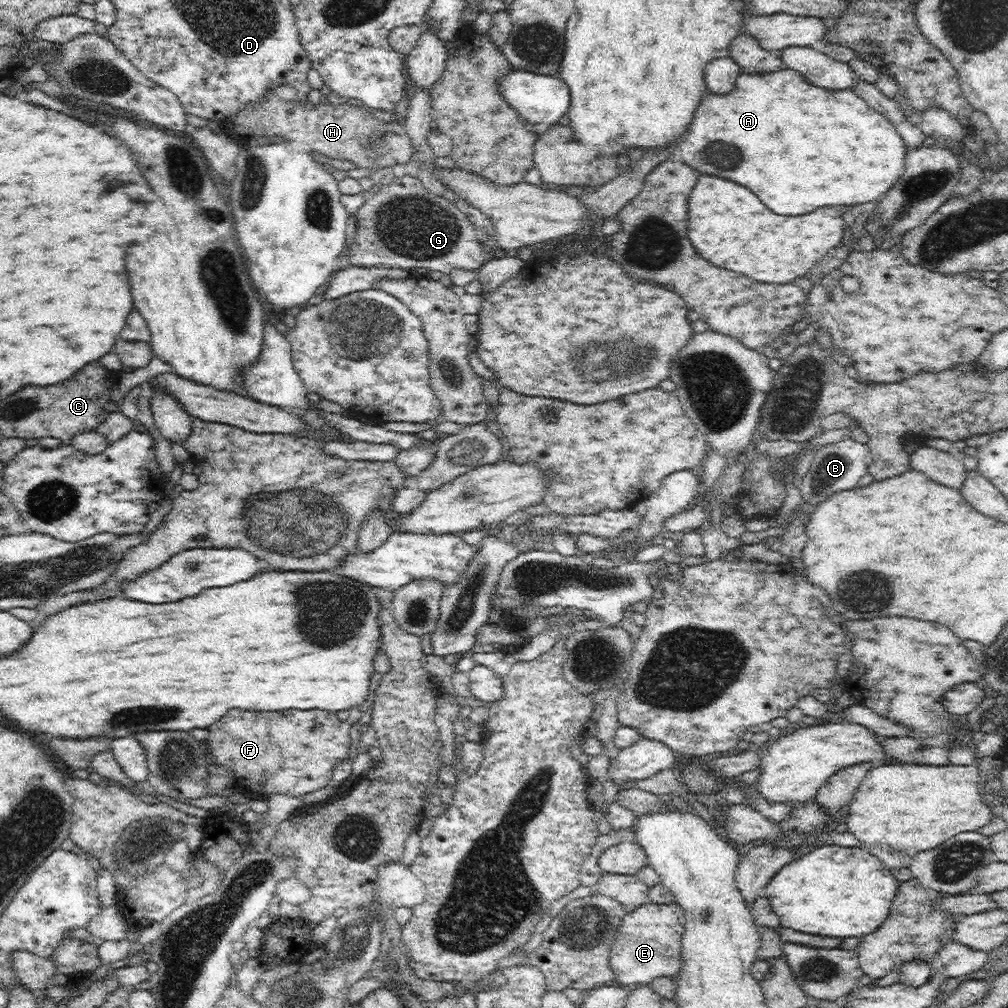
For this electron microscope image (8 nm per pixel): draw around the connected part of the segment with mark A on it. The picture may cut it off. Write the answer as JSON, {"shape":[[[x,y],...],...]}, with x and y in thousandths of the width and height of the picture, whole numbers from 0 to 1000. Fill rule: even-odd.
{"shape":[[[774,67],[767,72],[738,71],[730,78],[730,85],[724,93],[701,92],[698,99],[692,104],[688,119],[672,142],[677,156],[679,156],[679,162],[683,165],[688,167],[694,173],[708,173],[708,175],[714,175],[714,177],[728,179],[736,185],[742,185],[754,196],[754,200],[758,200],[766,210],[780,212],[780,214],[796,214],[796,212],[808,210],[815,204],[831,205],[831,202],[839,202],[839,205],[846,205],[847,202],[871,198],[895,175],[901,150],[900,144],[895,141],[889,127],[873,111],[869,111],[868,107],[861,105],[861,102],[845,88],[819,89],[819,87],[812,87],[812,85],[802,83],[802,80],[791,69],[778,67]]]}

